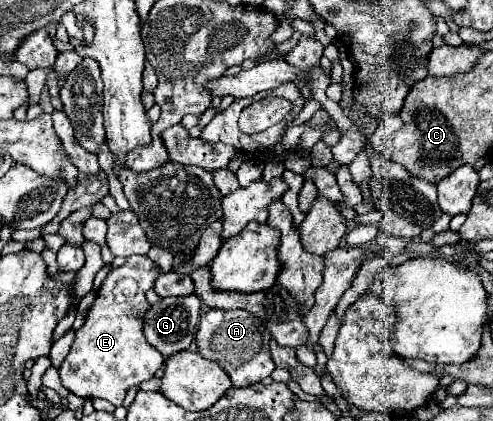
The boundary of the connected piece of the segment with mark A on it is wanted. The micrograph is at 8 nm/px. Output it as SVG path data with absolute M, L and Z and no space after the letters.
M209 309L205 315L201 315L195 345L203 357L215 361L231 377L233 387L259 383L275 369L269 353L271 335L263 325L265 323L259 317L243 309Z

